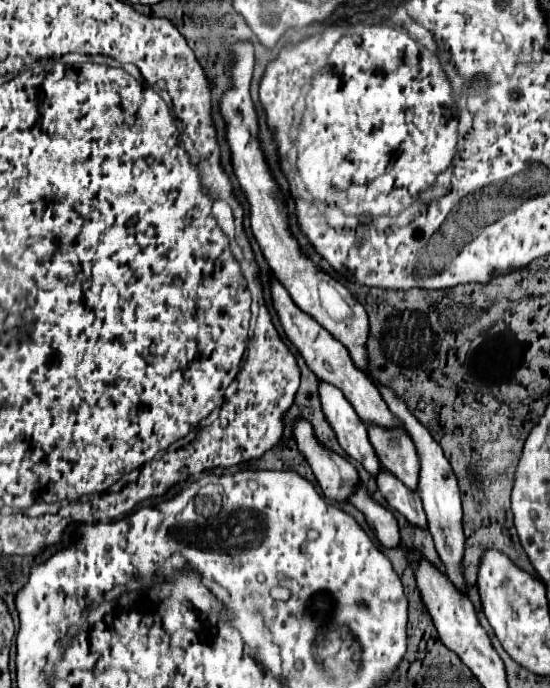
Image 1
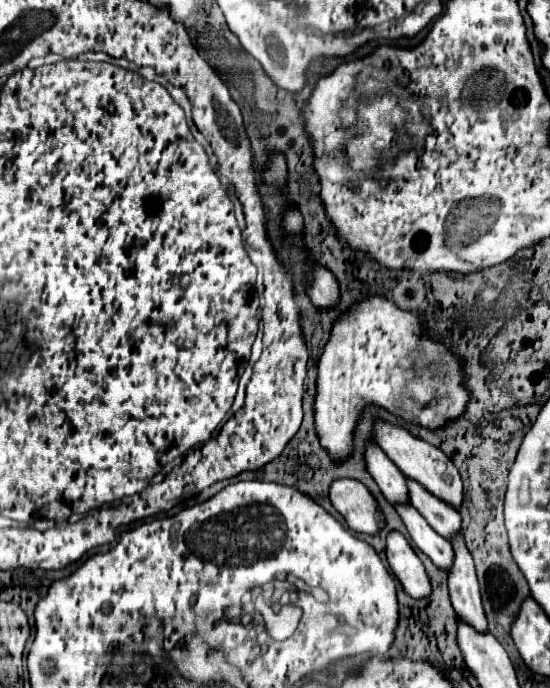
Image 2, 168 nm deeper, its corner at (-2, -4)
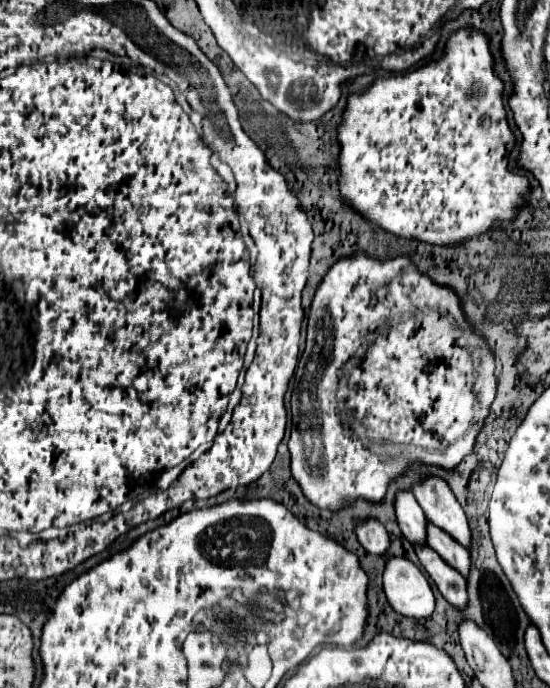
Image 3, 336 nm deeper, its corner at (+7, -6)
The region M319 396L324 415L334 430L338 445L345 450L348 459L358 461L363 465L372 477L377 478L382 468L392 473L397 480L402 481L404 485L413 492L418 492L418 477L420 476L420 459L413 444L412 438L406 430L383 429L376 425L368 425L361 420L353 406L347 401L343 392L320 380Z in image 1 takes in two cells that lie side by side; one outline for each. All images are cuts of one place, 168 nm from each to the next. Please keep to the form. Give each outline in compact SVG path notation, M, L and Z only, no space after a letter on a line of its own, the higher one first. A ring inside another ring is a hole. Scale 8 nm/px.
M320 380L319 396L338 445L345 450L349 460L358 461L372 477L377 478L382 465L369 440L366 423L357 416L343 392L334 385Z
M368 425L367 431L382 468L392 473L411 491L418 492L420 459L406 430L388 430Z

